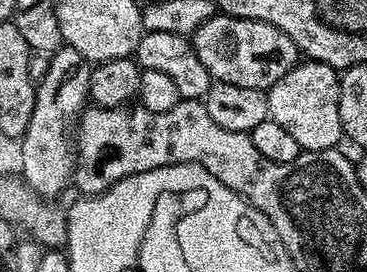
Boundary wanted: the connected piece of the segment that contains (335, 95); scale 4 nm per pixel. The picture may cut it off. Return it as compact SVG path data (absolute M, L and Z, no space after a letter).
M300 61L267 91L269 118L282 125L303 151L330 151L340 146L339 139L344 138L339 112L340 78L340 72L329 65Z

